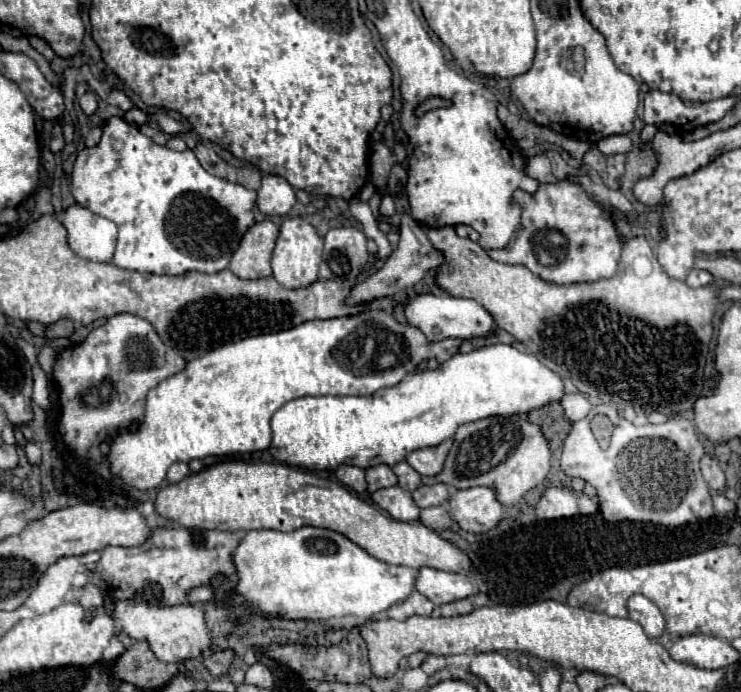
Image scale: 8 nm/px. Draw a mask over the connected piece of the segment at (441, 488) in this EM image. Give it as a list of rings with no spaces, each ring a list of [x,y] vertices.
[[[435,483],[435,485],[421,485],[417,491],[413,491],[415,503],[423,507],[433,507],[433,505],[443,505],[449,501],[451,487],[445,487],[445,483]]]

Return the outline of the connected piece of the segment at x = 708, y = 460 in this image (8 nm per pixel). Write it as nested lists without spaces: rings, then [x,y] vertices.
[[[703,455],[701,459],[701,473],[703,479],[707,481],[707,485],[715,491],[723,491],[725,489],[725,473],[717,461],[717,457],[711,455]]]

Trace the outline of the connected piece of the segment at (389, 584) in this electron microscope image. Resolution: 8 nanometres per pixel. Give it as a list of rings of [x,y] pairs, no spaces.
[[[301,527],[289,533],[249,531],[235,549],[235,567],[239,575],[235,591],[259,613],[307,621],[345,615],[373,619],[377,613],[403,603],[415,591],[417,579],[417,569],[383,563],[345,535],[321,527]]]

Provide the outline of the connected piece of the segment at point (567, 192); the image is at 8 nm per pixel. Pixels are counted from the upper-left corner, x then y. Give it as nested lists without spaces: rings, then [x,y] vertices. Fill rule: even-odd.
[[[569,181],[541,183],[535,195],[517,191],[517,203],[523,207],[521,231],[511,249],[487,249],[489,257],[499,263],[525,265],[547,283],[569,285],[609,279],[615,275],[623,249],[607,209],[601,209],[587,193]]]

